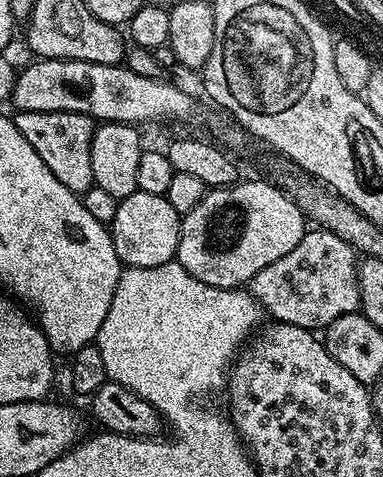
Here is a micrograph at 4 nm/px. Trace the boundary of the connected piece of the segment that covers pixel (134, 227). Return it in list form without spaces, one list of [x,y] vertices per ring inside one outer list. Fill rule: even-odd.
[[[137,190],[116,205],[114,222],[110,226],[114,250],[121,265],[130,268],[162,266],[175,261],[180,237],[181,213],[170,206],[167,196],[146,194]]]

